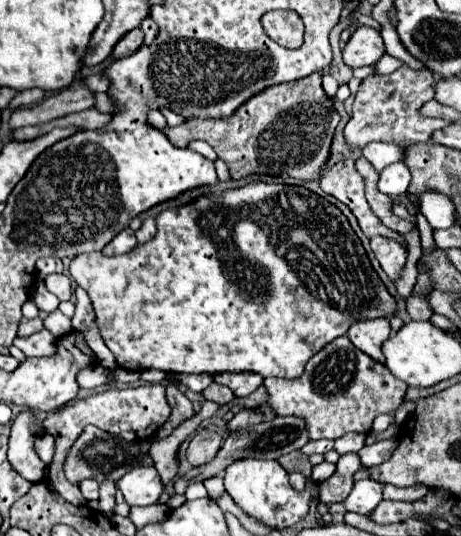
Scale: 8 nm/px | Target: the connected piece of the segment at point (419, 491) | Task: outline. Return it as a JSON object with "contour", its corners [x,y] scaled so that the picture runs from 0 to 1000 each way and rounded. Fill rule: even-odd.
{"contour":[[[833,901],[833,931],[850,935],[902,935],[920,927],[928,916],[928,905],[894,905],[894,909],[859,909],[846,901]]]}

